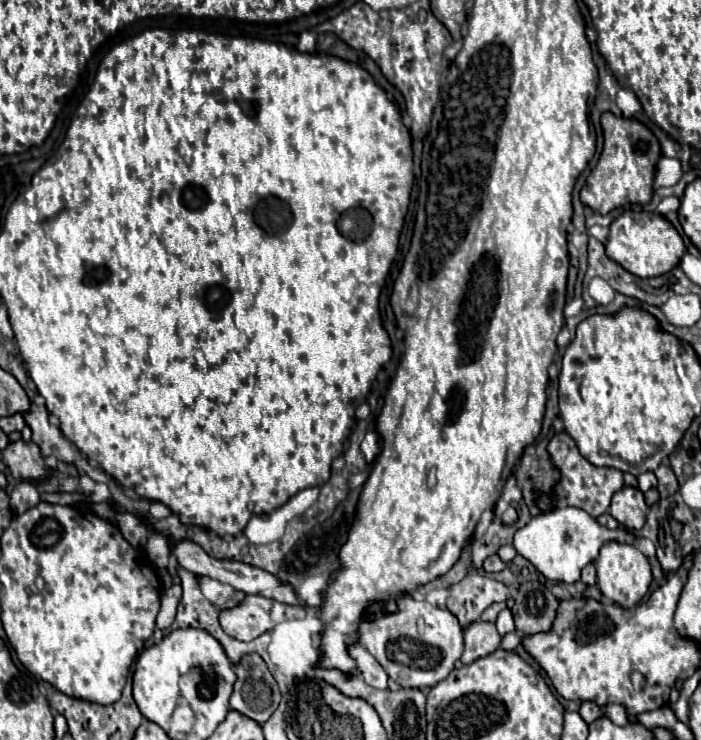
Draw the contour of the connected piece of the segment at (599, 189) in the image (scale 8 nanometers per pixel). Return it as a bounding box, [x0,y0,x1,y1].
[581,113,661,215]

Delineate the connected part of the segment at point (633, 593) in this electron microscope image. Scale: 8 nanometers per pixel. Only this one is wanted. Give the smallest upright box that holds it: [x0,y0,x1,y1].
[595,541,651,609]

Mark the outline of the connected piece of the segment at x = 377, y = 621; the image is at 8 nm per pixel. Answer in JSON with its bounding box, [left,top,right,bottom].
[359,597,463,689]

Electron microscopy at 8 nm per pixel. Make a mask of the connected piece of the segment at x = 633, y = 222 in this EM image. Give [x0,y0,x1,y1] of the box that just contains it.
[605,211,685,277]

